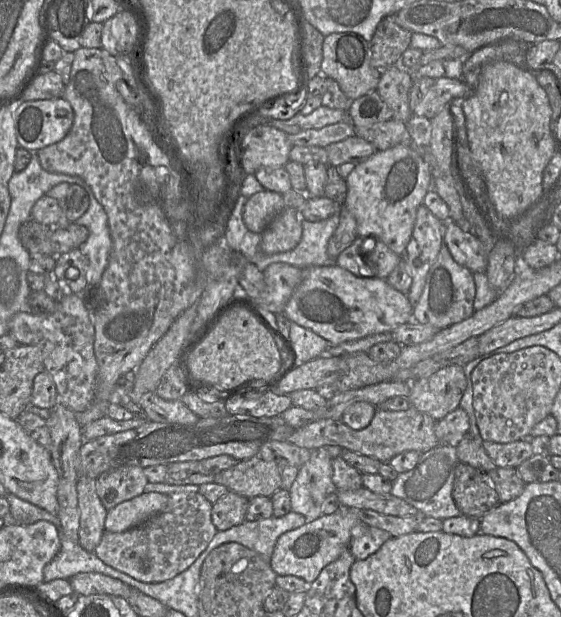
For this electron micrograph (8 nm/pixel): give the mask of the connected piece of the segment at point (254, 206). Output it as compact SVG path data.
M265 189L247 199L243 208L243 221L248 230L261 234L284 209L282 194Z

